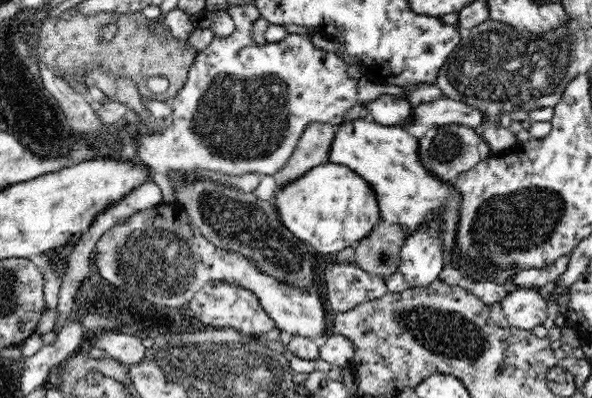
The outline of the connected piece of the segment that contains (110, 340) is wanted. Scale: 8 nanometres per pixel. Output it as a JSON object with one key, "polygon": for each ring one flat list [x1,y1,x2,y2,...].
{"polygon":[[100,332,98,340,90,340,90,347,106,350,108,356,116,359,124,366,140,365,146,358,146,346,130,334,120,332]]}

